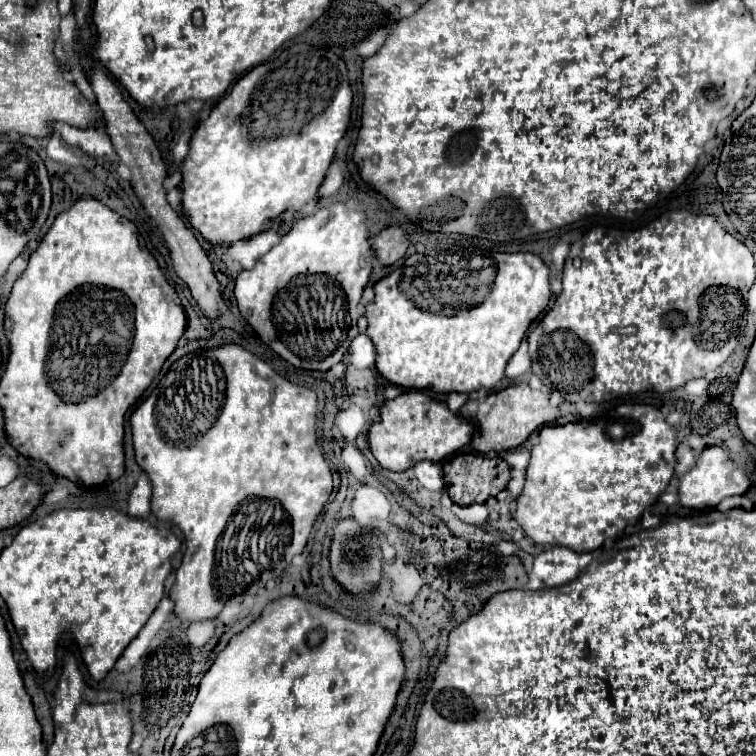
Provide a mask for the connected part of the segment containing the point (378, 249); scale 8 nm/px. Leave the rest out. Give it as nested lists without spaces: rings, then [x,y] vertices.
[[[387,227],[379,235],[373,237],[373,249],[377,259],[383,265],[393,265],[397,259],[401,259],[411,245],[411,237],[401,227]]]

